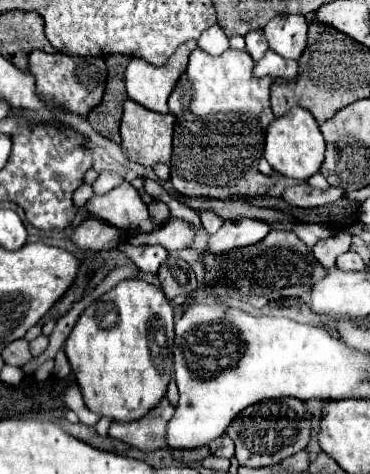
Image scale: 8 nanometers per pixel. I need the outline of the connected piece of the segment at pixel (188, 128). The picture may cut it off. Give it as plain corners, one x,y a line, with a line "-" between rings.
195,48
189,56
189,66
179,78
173,94
169,96
169,112
175,118
173,158
171,158
171,182
183,196
209,196
209,198
231,198
231,196
265,196
275,184
271,176
263,176
257,170
257,162
263,156
263,142
267,126
275,120
269,106
271,78
253,76
253,58
245,50
225,50
221,56
211,56
201,48

